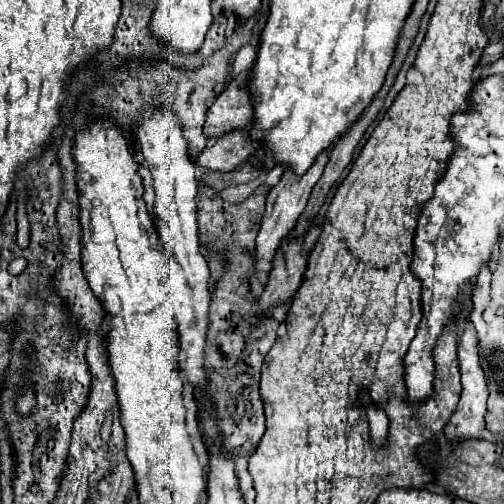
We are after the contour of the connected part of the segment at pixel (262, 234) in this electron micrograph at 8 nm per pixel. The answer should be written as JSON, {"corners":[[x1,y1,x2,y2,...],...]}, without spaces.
{"corners":[[324,151,322,155,318,155,316,163,308,169,306,175,298,177,294,175,292,171,284,171,280,183,276,187,272,187,272,191,268,193,268,199,266,199,266,211,264,211,264,221,262,221,262,227,258,231,258,237,256,237,256,271,258,273,268,273,272,269,272,261,274,261,274,255,280,247,280,241,294,229,300,213,304,211,306,203,308,203,308,197,310,197,310,191,312,187,316,185,316,181,320,179,324,167,328,163,328,151]]}

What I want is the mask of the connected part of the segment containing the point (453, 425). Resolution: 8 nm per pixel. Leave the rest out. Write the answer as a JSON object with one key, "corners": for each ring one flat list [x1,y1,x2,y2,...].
{"corners":[[466,319,464,323,464,333,458,345,458,363,460,363,460,375,462,375,462,395,458,401,456,411,452,413,450,421,444,427,444,435,448,441,454,439,466,439,466,437,474,437,474,439,482,439,486,433,486,423,484,423,484,415,486,415,486,399,488,399,488,385,482,373,482,367,478,363,478,337,476,337,476,329,474,325]]}

